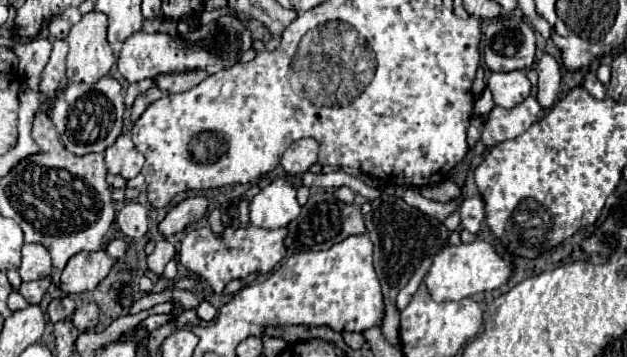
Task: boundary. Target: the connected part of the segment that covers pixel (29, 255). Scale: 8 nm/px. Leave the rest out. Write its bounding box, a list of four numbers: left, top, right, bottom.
[20,244,52,282]

